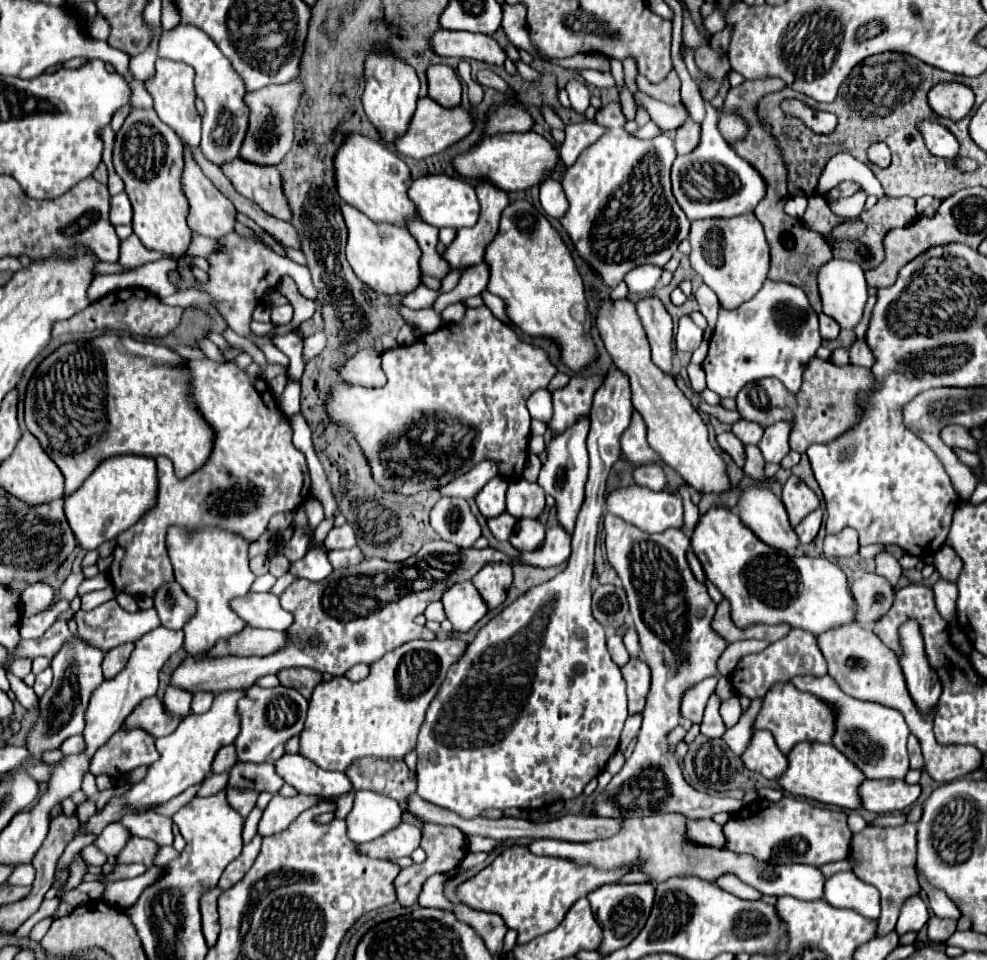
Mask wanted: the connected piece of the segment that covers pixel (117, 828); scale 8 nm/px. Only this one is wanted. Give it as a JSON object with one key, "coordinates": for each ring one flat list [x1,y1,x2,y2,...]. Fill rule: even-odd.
{"coordinates":[[112,823,110,827,106,827,106,831,102,831,102,835,96,839,96,845,102,853,106,855,118,855,126,843,130,841,130,831,124,825]]}

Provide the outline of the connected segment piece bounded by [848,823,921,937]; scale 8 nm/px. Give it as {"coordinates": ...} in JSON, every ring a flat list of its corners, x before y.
{"coordinates":[[906,823,902,827,866,827,852,835,848,859,852,861,854,875,864,883,874,885,882,895,882,913,878,917,876,937,884,937,894,931,904,901,921,891,916,875,912,875,916,865,916,823]]}

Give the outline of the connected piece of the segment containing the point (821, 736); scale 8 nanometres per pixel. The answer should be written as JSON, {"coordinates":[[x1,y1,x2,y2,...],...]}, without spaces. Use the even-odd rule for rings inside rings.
{"coordinates":[[774,683,762,699,762,709,754,721,754,729,766,729,774,733,778,749,788,753,800,741,830,743,830,735,834,733,834,719,830,719,830,707,826,707,826,703,818,703,814,695,798,691,792,683]]}

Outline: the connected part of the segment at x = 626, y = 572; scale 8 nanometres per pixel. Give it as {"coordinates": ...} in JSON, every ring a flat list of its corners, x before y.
{"coordinates":[[608,513,604,519,604,533,606,533,608,563,618,573,622,587,628,595,630,613,632,613,636,631,640,635,642,655,652,671,652,687,650,687,650,695,646,701,646,711,642,713,642,727,638,733,636,749,630,755,630,759,626,759,624,767,612,777,612,781,606,785,606,789,594,799,592,813,596,817,620,817,620,819,646,817,646,815,656,815,656,813,680,813,688,819,710,819,722,811,736,813,746,805,744,801,716,799,708,793,702,793,702,791,696,791,694,787,690,787,680,771,678,759,672,757,672,753,668,749,668,733,680,721,682,691,686,691,686,687,690,687,710,675,716,675,718,673,716,661,718,661,720,653,726,649,726,643,710,627,710,621,716,613,716,603,710,599,706,585,696,581,696,577,692,575,688,561,686,561,686,549,690,545,690,539,680,529,670,529,670,531,656,533,656,535,644,533,638,527,626,523,624,519,616,517,612,513]]}

